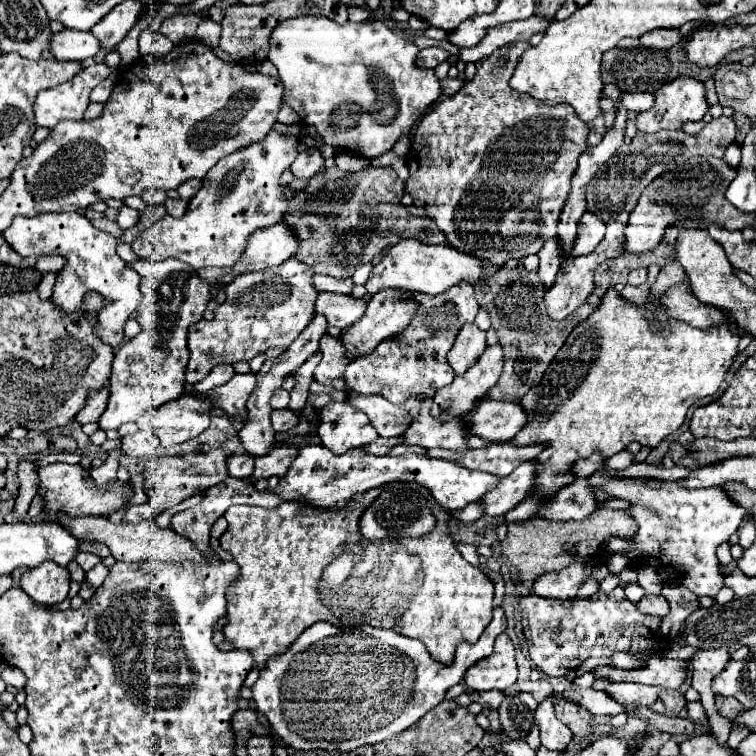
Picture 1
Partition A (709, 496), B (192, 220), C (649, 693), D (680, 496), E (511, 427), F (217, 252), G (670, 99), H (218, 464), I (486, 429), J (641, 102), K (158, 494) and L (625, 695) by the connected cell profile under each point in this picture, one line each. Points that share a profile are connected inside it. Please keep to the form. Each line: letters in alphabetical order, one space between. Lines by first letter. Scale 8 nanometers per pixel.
A D
B F
C L
E I
G
H K
J

